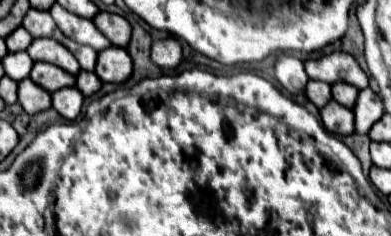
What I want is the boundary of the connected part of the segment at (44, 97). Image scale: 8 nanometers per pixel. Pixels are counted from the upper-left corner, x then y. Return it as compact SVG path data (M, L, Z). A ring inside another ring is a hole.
M23 79L19 81L19 103L31 115L51 109L51 95L43 87L35 85L31 79Z

